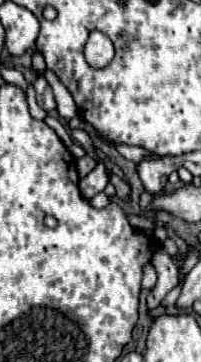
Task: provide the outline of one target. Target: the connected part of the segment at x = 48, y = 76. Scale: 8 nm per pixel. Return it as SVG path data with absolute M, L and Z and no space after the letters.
M45 71L43 76L52 88L57 102L57 111L60 117L70 120L78 114L77 106L68 89L59 83L59 79L53 71Z

